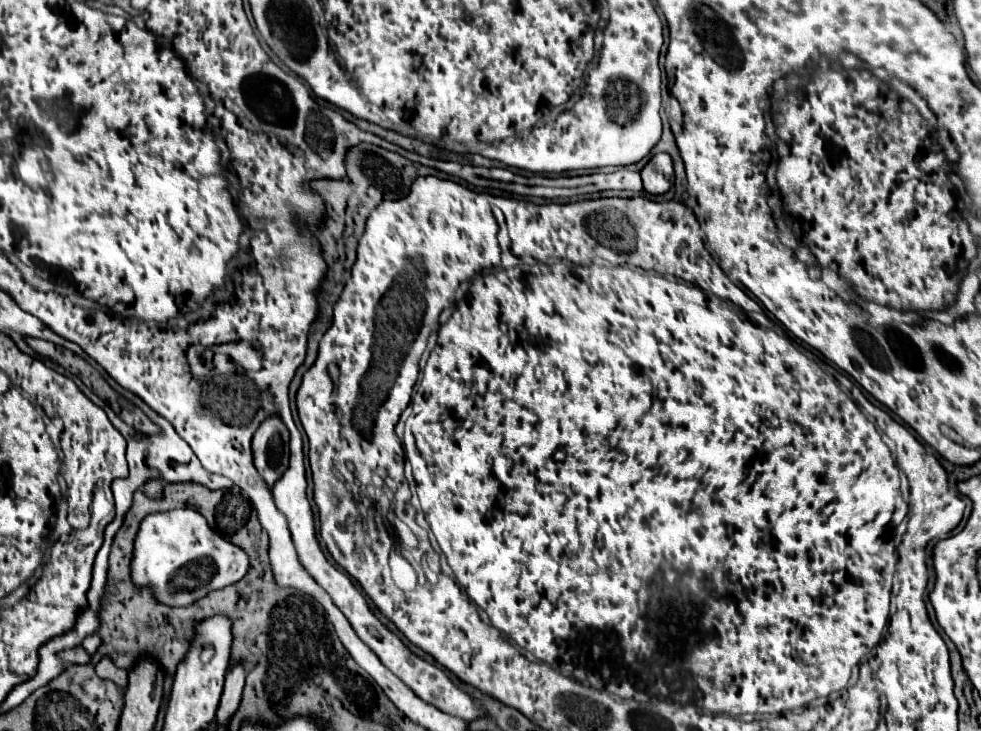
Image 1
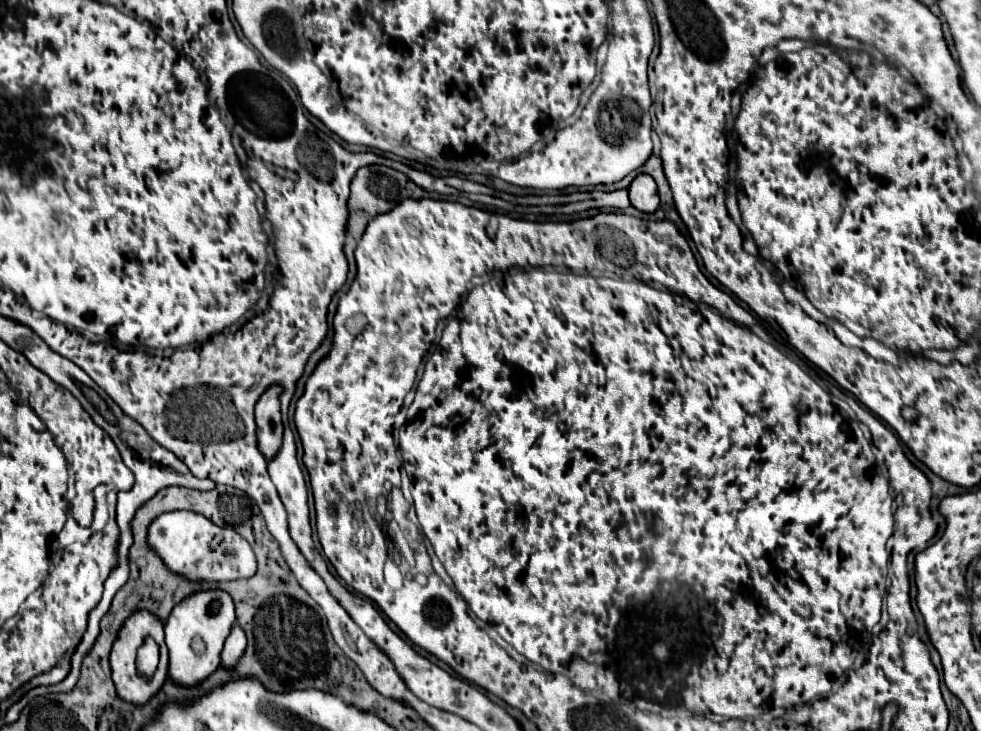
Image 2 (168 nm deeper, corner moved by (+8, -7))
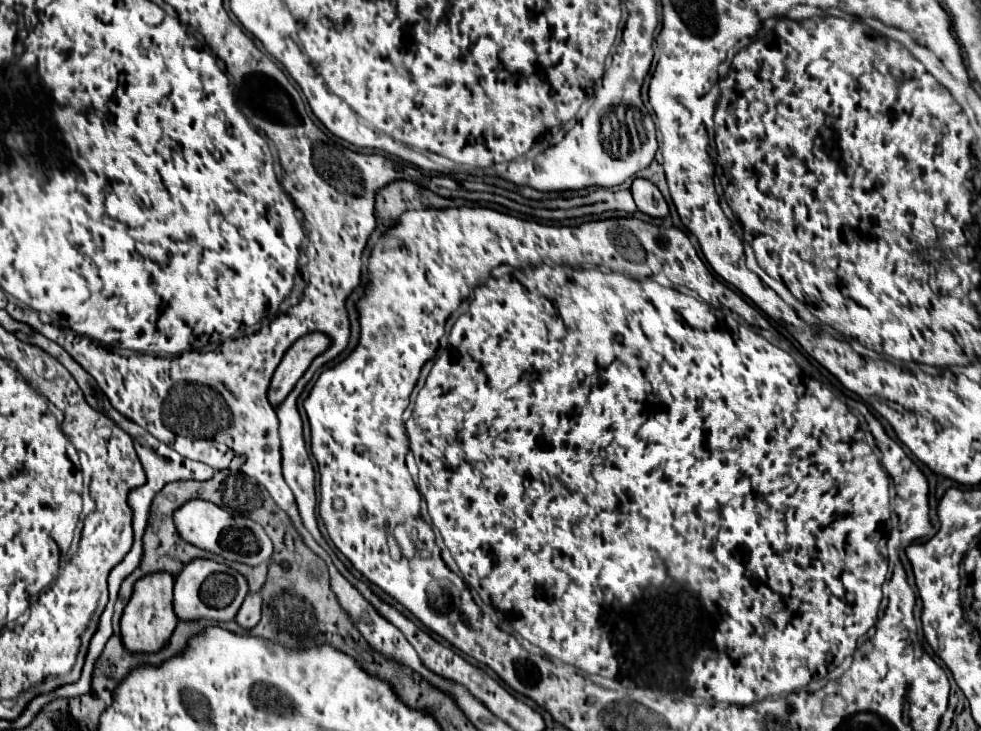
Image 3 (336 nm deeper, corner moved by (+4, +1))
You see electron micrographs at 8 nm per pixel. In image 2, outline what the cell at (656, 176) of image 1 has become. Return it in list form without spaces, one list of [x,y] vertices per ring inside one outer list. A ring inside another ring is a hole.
[[[647,173],[637,175],[629,187],[629,199],[631,199],[631,205],[637,207],[639,211],[653,213],[659,207],[659,195],[657,195],[655,179]]]

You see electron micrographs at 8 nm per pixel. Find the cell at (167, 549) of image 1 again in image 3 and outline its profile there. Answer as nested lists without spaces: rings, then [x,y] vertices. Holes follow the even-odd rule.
[[[191,499],[183,507],[179,507],[175,511],[175,525],[187,543],[213,551],[227,561],[259,565],[269,561],[273,555],[273,543],[259,523],[245,517],[231,517],[225,509],[205,499]]]

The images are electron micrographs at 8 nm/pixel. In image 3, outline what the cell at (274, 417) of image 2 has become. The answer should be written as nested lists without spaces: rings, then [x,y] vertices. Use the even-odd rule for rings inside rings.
[[[311,333],[311,335],[299,337],[289,347],[269,387],[269,401],[273,401],[275,407],[285,399],[285,395],[291,391],[297,379],[301,379],[301,375],[307,371],[311,361],[317,355],[321,355],[325,349],[329,349],[329,345],[331,345],[331,339],[325,333]]]

